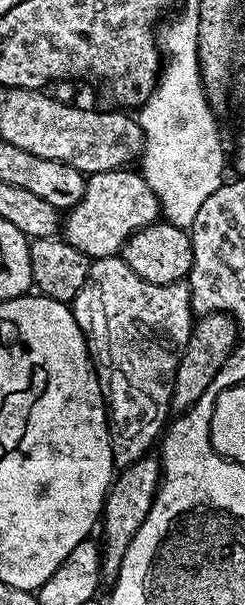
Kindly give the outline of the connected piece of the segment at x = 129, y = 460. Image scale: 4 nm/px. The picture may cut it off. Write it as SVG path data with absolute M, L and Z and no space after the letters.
M123 256L98 257L89 264L86 283L82 283L82 291L78 291L76 298L70 302L70 308L78 327L88 338L88 351L96 367L96 378L104 390L112 464L123 467L138 463L138 459L153 452L152 444L161 440L170 421L168 413L174 391L174 375L178 375L178 363L186 351L194 324L192 290L184 281L169 285L150 283L134 275Z

